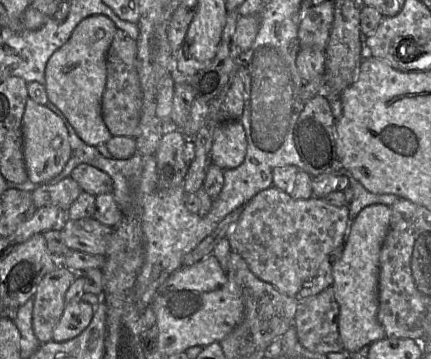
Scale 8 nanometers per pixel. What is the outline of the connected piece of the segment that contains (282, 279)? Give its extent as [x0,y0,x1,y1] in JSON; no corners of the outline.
[227,186,350,297]

